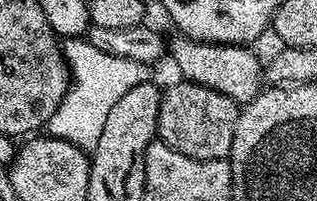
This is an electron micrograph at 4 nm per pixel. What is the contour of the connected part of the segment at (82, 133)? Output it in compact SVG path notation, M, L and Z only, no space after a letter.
M85 37L65 39L60 50L70 72L70 88L44 130L49 137L68 140L68 144L76 144L81 150L93 152L96 140L100 140L104 120L108 120L108 111L115 106L116 100L120 100L120 96L124 96L124 92L128 92L128 88L151 81L151 67L145 62L100 52Z

